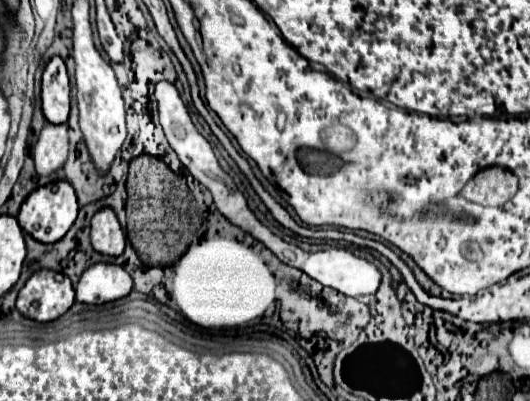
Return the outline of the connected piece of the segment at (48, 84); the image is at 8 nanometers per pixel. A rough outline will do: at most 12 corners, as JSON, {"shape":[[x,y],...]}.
{"shape":[[55,55],[43,71],[43,115],[69,117],[69,75]]}

